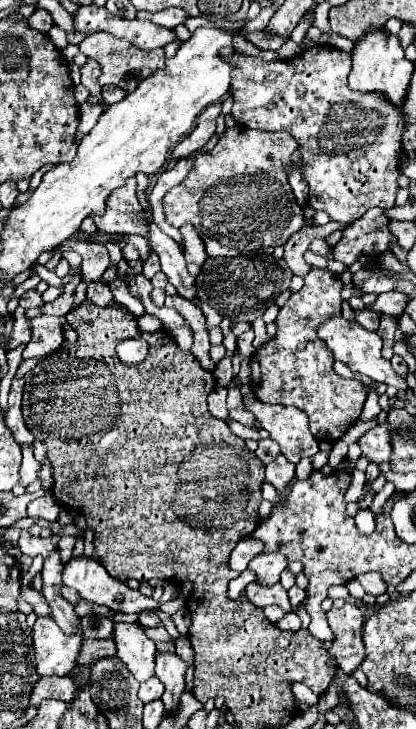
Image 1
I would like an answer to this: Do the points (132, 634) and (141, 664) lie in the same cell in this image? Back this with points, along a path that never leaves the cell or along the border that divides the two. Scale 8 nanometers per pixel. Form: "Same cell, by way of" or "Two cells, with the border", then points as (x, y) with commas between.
Same cell, by way of (135, 649)

